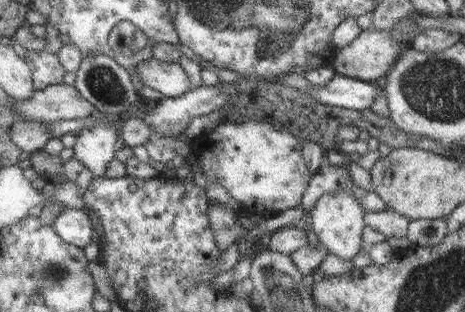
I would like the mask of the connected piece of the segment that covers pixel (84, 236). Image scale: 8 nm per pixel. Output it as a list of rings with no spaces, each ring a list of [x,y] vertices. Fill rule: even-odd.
[[[76,208],[62,210],[51,225],[59,239],[80,249],[90,244],[92,225],[88,214]]]

